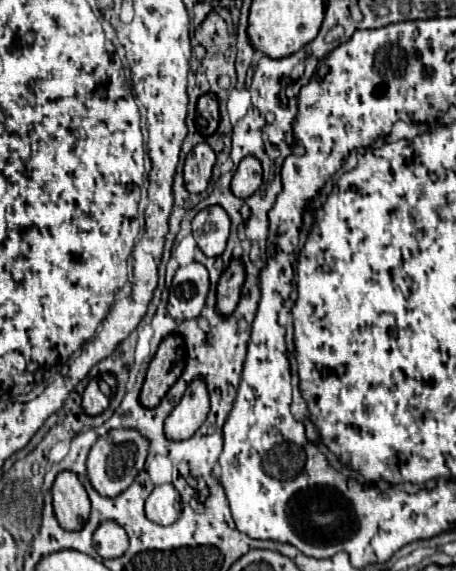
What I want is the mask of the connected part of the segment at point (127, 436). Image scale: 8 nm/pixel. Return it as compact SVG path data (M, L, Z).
M130 428L110 430L102 438L98 438L96 444L92 446L90 454L88 454L88 464L86 464L92 486L102 496L110 496L110 498L118 496L120 492L124 492L134 482L138 472L144 468L144 462L146 462L146 456L148 456L148 448L150 448L148 438L142 436L138 430L130 430Z

